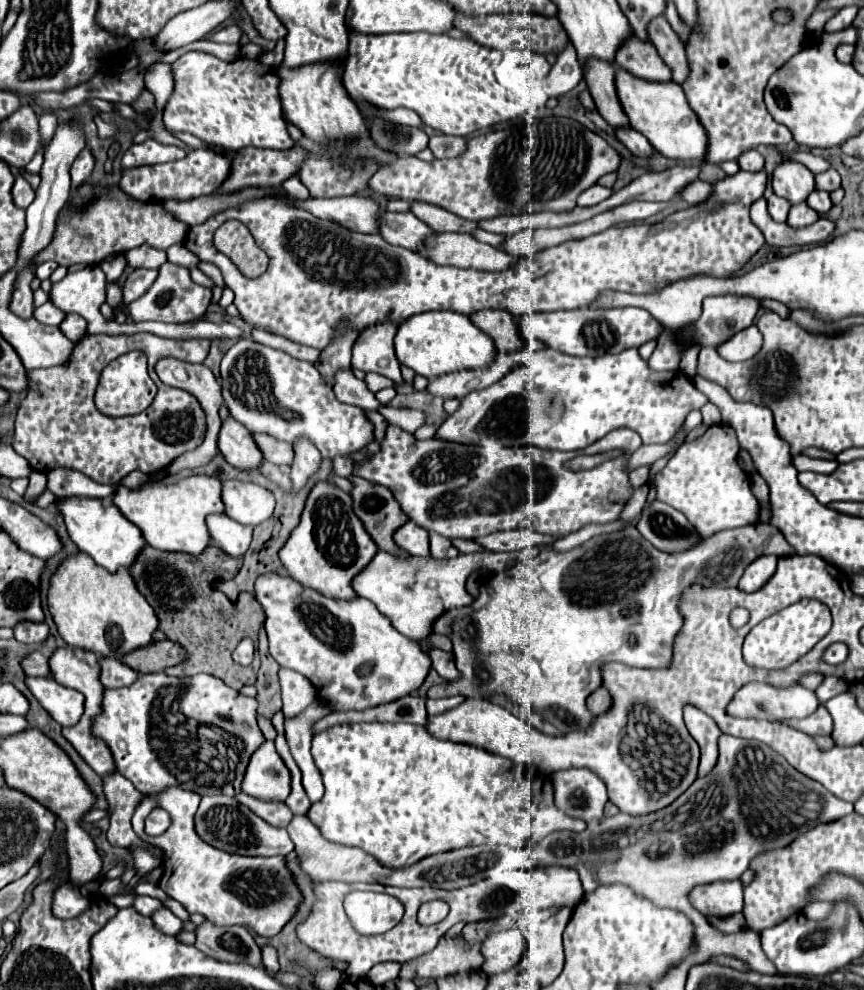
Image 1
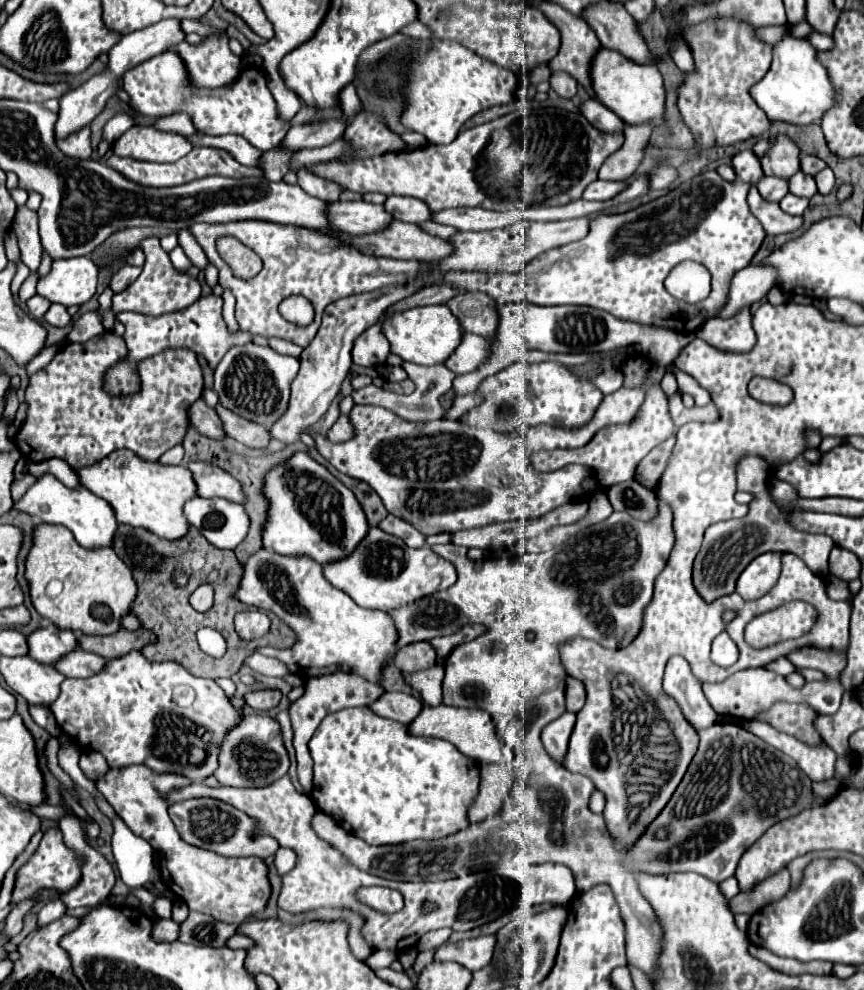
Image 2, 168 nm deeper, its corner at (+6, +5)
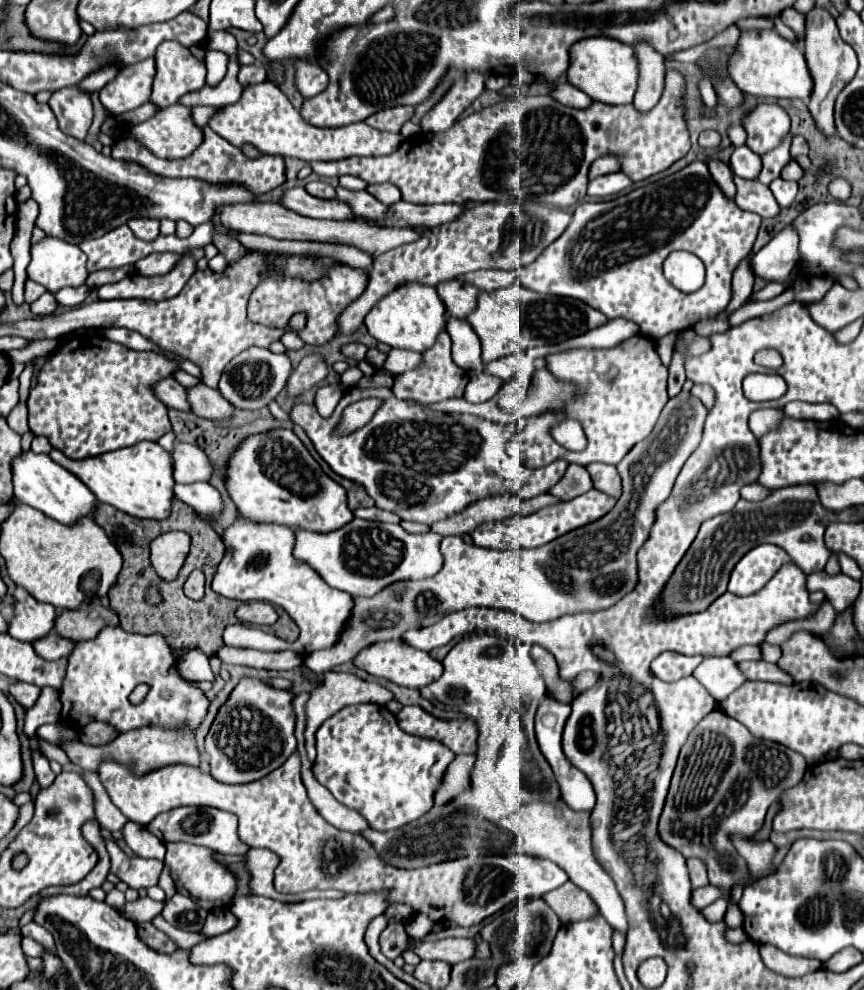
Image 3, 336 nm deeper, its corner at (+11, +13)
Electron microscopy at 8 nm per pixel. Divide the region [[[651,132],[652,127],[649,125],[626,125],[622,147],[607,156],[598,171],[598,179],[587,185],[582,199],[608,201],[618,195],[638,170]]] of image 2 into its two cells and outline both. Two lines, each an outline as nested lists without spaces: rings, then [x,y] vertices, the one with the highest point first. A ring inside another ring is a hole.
[[[626,125],[622,147],[607,156],[598,171],[598,178],[605,181],[629,181],[641,164],[651,132],[652,127],[649,125]]]
[[[598,178],[587,185],[582,194],[582,199],[586,201],[608,201],[618,195],[626,184],[627,181],[605,181]]]

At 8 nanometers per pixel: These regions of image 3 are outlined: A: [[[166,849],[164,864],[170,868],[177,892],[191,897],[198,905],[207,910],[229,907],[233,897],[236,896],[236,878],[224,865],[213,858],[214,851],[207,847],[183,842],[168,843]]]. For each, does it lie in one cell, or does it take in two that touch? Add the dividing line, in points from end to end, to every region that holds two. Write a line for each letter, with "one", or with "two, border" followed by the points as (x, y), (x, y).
A: one

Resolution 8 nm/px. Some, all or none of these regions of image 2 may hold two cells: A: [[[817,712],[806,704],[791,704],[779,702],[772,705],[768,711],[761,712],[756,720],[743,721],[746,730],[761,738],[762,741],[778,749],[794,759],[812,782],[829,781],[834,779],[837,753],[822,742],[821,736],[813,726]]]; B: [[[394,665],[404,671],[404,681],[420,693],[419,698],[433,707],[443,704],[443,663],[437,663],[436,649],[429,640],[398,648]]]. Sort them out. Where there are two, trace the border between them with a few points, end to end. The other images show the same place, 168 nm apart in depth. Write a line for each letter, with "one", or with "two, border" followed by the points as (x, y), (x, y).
A: two, border (756, 720), (766, 721), (807, 743), (821, 742)
B: two, border (437, 663), (423, 670), (404, 673)

